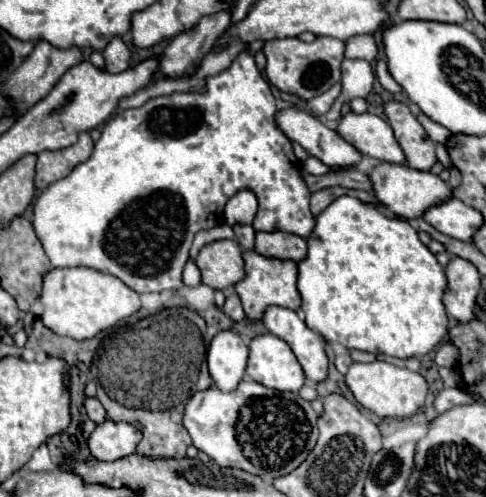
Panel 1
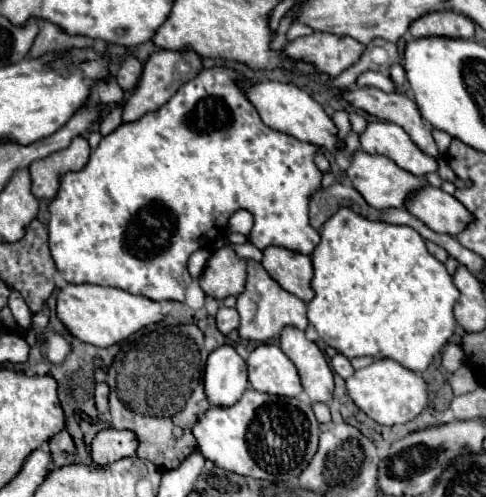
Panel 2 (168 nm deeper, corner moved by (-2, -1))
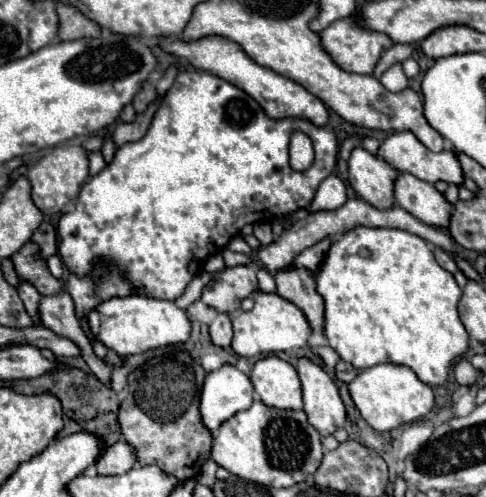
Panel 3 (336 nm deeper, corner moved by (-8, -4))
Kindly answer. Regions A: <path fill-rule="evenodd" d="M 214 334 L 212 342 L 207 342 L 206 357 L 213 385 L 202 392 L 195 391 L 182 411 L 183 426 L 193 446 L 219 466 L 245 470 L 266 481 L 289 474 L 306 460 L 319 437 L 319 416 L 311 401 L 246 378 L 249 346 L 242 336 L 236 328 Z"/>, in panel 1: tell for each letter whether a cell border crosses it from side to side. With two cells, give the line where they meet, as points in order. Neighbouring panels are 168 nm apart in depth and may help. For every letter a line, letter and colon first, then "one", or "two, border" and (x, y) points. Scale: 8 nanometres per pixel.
A: two, border (245, 378), (233, 389), (227, 391), (213, 385)

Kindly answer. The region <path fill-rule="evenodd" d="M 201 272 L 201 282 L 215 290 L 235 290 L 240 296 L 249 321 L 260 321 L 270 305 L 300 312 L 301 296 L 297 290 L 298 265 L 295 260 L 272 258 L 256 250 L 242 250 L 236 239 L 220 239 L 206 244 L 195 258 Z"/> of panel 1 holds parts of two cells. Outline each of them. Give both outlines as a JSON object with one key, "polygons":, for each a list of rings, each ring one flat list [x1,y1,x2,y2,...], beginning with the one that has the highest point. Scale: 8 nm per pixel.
{"polygons":[[[220,239,206,244,195,258,201,282,215,290,232,290,244,278,244,261,236,239]],[[253,249,244,250,242,259,245,276,232,287,232,290,235,290,240,296,249,321,260,321,264,310,270,305,282,306,300,312,301,296,297,290,298,265,295,260,262,256]]]}

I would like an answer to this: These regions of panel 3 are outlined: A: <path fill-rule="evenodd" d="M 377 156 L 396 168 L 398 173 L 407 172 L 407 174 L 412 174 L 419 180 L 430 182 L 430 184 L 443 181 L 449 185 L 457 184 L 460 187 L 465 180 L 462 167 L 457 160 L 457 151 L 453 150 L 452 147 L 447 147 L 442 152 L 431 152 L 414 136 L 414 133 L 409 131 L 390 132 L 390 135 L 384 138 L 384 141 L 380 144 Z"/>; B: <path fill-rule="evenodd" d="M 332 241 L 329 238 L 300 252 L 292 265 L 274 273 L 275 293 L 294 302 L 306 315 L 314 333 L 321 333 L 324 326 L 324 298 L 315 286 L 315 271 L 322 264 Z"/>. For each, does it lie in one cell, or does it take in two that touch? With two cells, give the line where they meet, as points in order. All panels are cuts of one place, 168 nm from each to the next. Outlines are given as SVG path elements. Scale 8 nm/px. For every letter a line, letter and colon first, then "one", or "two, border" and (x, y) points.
A: one
B: two, border (290, 265), (307, 267), (314, 271)

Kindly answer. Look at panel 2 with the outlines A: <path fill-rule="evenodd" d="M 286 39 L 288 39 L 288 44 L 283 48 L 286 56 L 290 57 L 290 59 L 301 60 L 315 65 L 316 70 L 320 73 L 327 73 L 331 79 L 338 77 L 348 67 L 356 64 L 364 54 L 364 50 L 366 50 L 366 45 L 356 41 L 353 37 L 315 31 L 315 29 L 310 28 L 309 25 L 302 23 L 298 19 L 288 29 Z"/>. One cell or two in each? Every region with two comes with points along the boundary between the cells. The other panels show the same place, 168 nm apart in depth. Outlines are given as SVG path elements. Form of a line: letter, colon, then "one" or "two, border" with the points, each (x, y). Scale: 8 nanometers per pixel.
A: two, border (315, 31), (298, 36), (288, 42)

